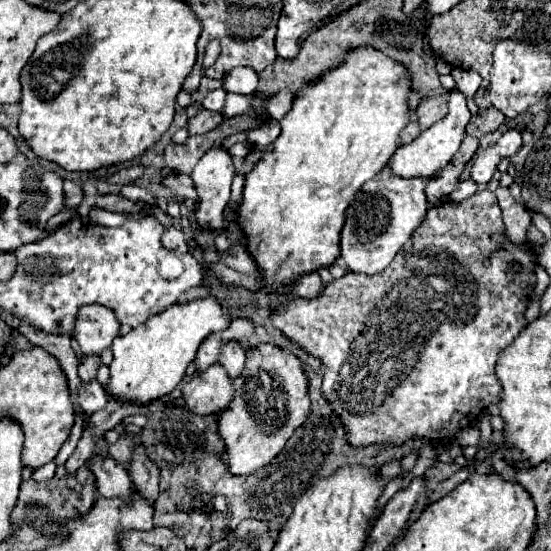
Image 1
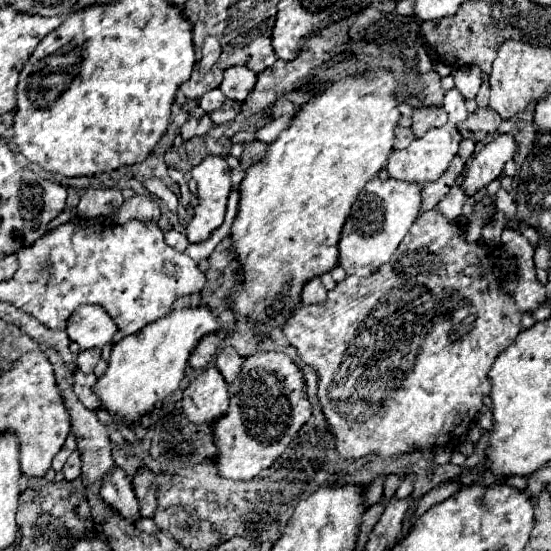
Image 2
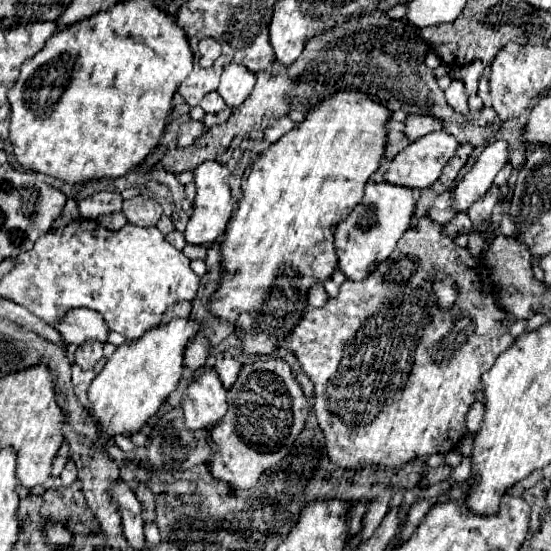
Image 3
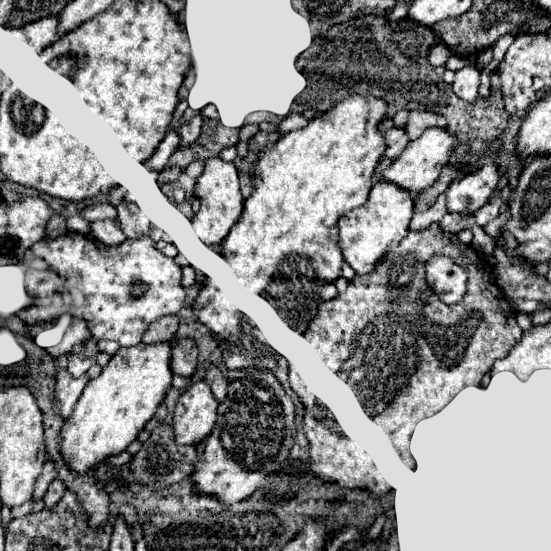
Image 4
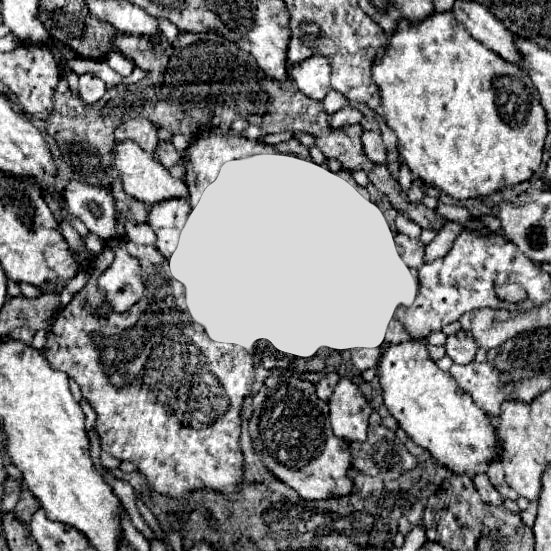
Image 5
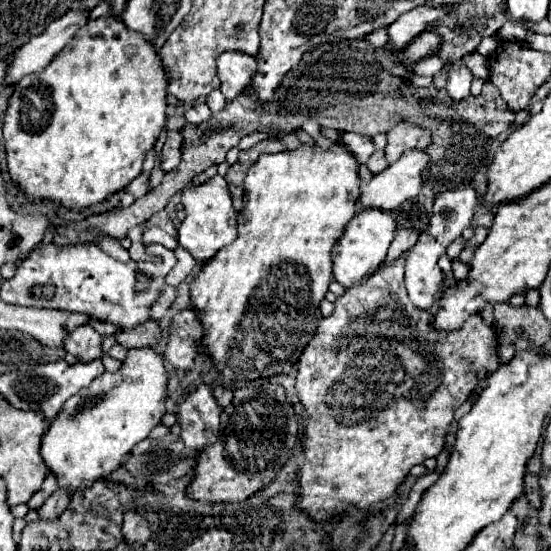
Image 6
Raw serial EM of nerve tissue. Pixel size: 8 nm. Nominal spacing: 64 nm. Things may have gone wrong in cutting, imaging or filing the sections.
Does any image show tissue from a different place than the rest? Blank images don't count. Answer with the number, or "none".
none

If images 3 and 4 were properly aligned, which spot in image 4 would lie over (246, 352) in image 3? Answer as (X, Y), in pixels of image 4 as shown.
(239, 359)

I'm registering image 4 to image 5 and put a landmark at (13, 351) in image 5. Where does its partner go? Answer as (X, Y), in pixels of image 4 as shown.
(548, 340)

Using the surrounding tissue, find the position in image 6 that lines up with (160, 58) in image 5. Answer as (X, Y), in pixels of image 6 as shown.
(390, 58)

